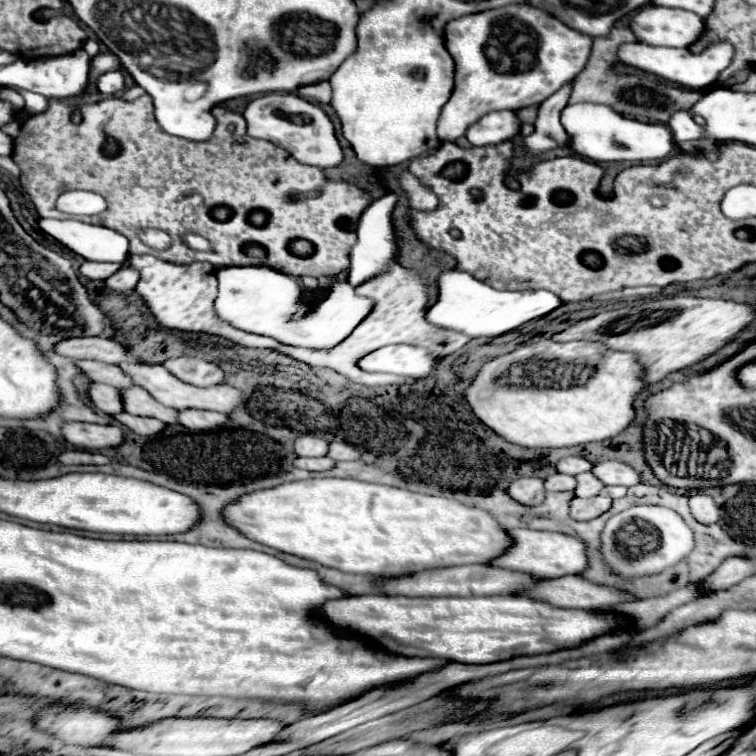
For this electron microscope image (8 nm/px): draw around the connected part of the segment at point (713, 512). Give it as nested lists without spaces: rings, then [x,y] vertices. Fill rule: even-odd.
[[[696,492],[690,496],[690,508],[692,508],[692,516],[702,524],[714,524],[720,520],[718,506],[710,496],[702,492]]]

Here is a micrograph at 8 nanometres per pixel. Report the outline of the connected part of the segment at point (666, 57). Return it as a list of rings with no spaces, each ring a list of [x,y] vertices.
[[[718,40],[706,46],[700,54],[690,52],[688,48],[664,48],[664,46],[648,46],[642,42],[632,42],[632,44],[622,44],[618,50],[620,62],[634,62],[634,68],[652,72],[664,80],[670,80],[674,84],[686,86],[690,90],[704,90],[706,86],[716,82],[716,76],[730,64],[734,56],[734,46],[730,42]]]

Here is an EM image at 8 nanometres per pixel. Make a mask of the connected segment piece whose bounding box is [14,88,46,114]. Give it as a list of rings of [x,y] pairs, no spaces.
[[[14,88],[16,92],[22,94],[22,98],[26,100],[26,112],[28,114],[34,114],[34,112],[42,112],[46,108],[46,98],[44,96],[38,96],[36,92],[28,92],[28,90],[20,90],[20,88]]]

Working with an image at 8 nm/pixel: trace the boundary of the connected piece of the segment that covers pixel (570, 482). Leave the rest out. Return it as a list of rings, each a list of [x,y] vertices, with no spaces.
[[[556,472],[556,474],[552,474],[544,480],[544,488],[552,490],[552,492],[554,490],[572,490],[574,486],[576,486],[576,480],[572,476],[566,476],[566,474],[560,474],[560,472]]]

